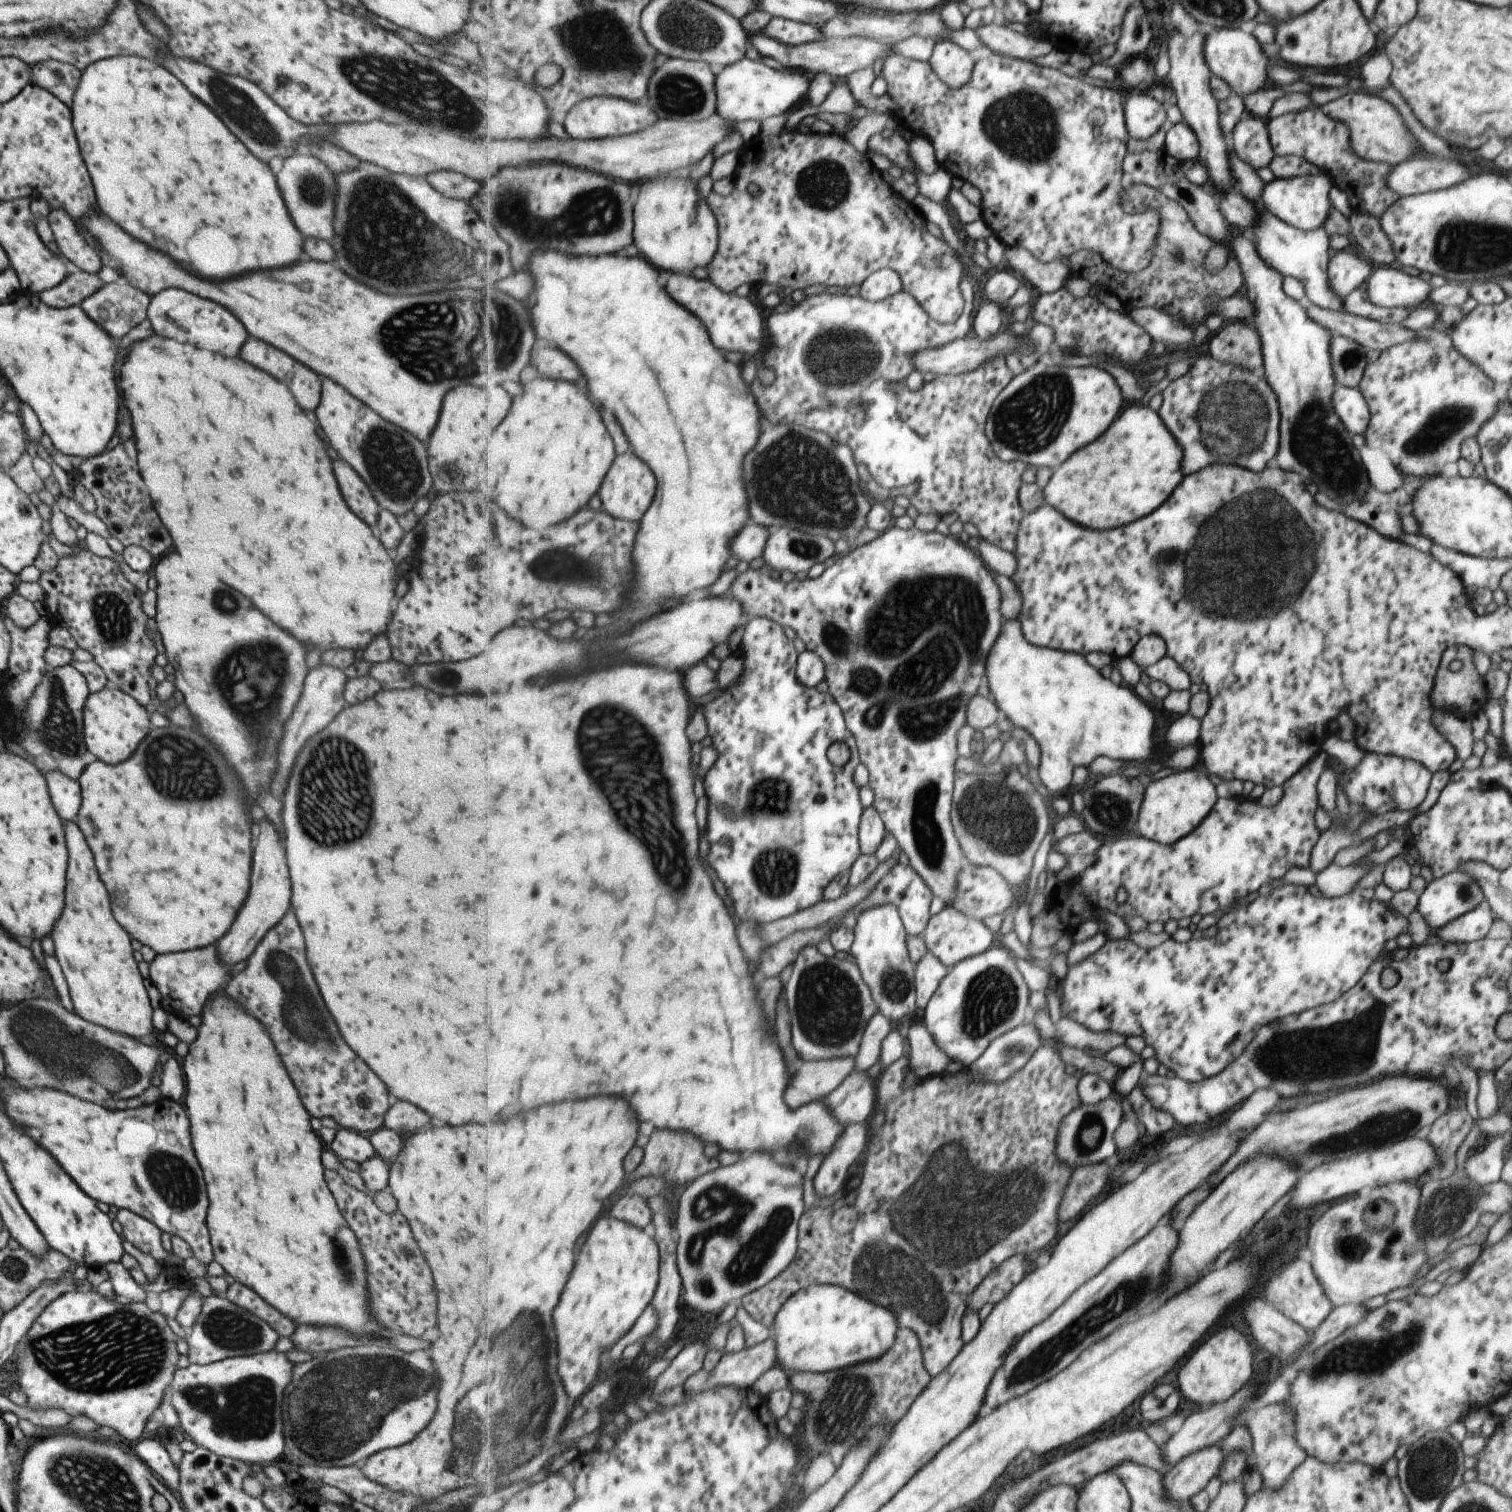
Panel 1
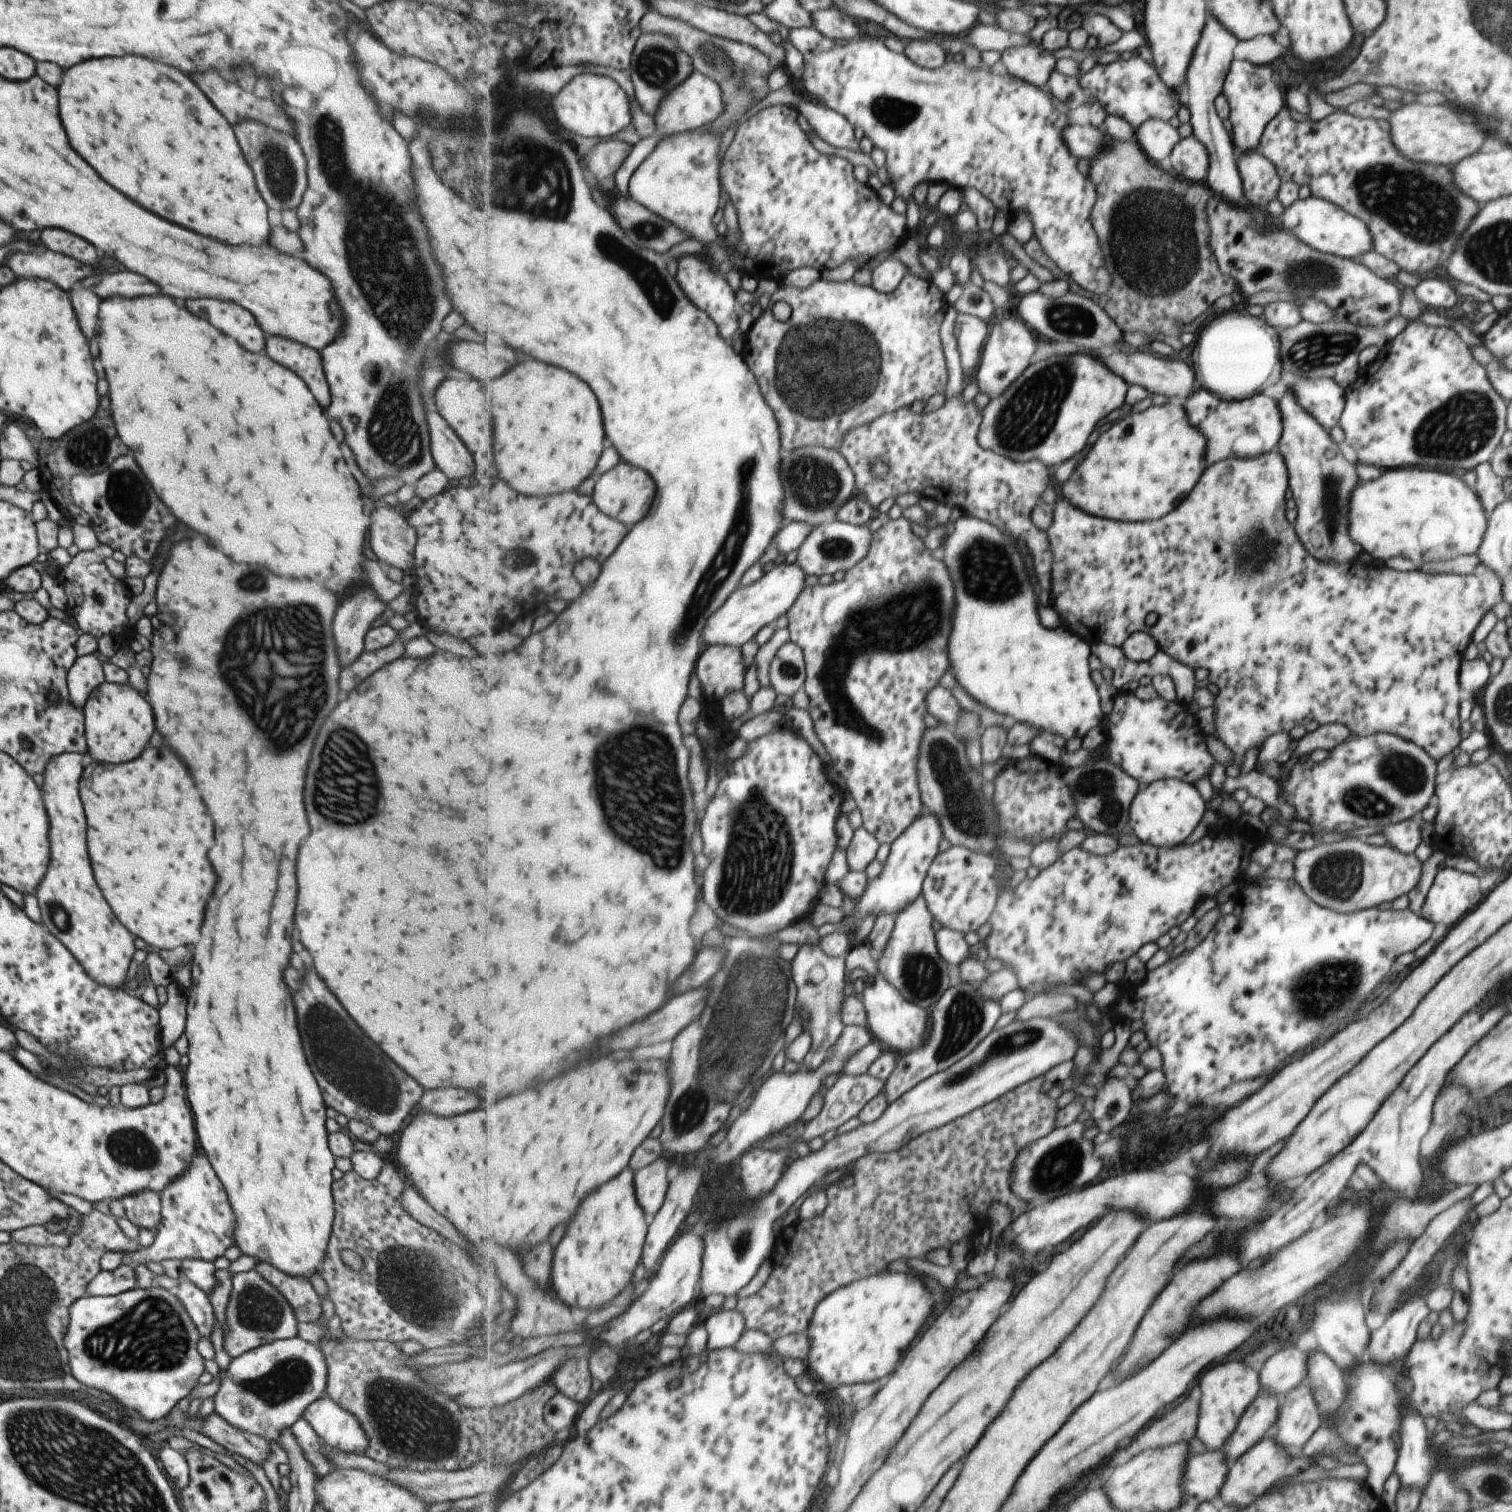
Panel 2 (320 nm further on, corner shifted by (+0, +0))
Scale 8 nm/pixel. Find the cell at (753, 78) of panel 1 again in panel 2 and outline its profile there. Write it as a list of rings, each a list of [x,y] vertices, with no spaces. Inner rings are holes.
[[[695,71],[686,81],[670,90],[666,98],[663,98],[656,115],[653,116],[656,124],[655,134],[664,137],[695,130],[713,122],[723,111],[726,111],[726,101],[720,84],[702,72]]]

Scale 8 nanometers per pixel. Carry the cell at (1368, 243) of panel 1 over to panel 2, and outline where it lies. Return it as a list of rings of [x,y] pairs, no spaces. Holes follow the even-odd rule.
[[[1404,286],[1398,310],[1398,316],[1405,320],[1404,327],[1390,341],[1379,345],[1379,352],[1374,360],[1363,367],[1359,367],[1353,384],[1347,387],[1347,408],[1342,410],[1343,420],[1338,420],[1339,428],[1343,431],[1344,442],[1353,448],[1353,452],[1357,456],[1357,464],[1373,465],[1381,471],[1411,467],[1441,471],[1451,471],[1453,468],[1474,469],[1479,463],[1489,461],[1494,448],[1501,444],[1502,434],[1507,429],[1506,401],[1502,396],[1499,396],[1498,391],[1493,386],[1489,386],[1485,370],[1477,364],[1475,358],[1471,356],[1469,348],[1459,340],[1459,336],[1453,330],[1442,326],[1427,326],[1427,324],[1419,322],[1419,318],[1407,318],[1407,300],[1411,300],[1411,296],[1414,296],[1414,290],[1411,287]]]

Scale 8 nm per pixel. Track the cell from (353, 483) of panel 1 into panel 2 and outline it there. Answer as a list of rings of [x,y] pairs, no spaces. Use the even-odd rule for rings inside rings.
[[[381,501],[369,514],[369,542],[370,549],[384,569],[393,567],[400,571],[411,570],[416,545],[416,532],[407,524],[406,519],[402,519],[398,515],[395,508],[391,508]]]

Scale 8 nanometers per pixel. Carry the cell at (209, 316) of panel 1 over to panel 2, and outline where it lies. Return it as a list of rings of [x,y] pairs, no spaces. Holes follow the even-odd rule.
[[[203,298],[203,300],[185,300],[185,308],[195,316],[203,316],[213,328],[233,338],[245,350],[249,352],[263,350],[263,332],[259,330],[253,316],[241,306],[225,300]]]

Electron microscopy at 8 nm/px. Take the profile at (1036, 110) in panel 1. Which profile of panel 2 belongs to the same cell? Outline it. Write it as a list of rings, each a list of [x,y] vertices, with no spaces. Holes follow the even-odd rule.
[[[803,27],[798,29],[790,29],[790,41],[800,50],[804,56],[802,64],[804,68],[803,76],[800,78],[805,90],[815,96],[817,100],[821,100],[830,109],[839,111],[847,120],[851,121],[854,128],[862,128],[865,137],[870,139],[872,146],[880,148],[886,154],[885,167],[890,179],[890,185],[895,192],[895,196],[899,196],[905,200],[909,200],[909,196],[913,196],[913,190],[921,184],[926,182],[941,182],[944,184],[951,184],[949,187],[957,189],[977,188],[979,192],[983,192],[985,196],[989,196],[991,202],[997,209],[1005,211],[1005,216],[1011,220],[1015,210],[1027,210],[1028,216],[1033,222],[1033,234],[1041,242],[1044,251],[1049,258],[1053,259],[1062,269],[1071,276],[1071,278],[1083,289],[1094,292],[1095,294],[1105,294],[1111,287],[1113,277],[1109,270],[1107,270],[1106,263],[1104,262],[1104,255],[1102,254],[1102,245],[1098,239],[1098,233],[1094,229],[1094,225],[1090,221],[1090,216],[1094,210],[1095,201],[1098,199],[1095,185],[1090,181],[1090,178],[1083,176],[1077,170],[1077,158],[1069,152],[1069,148],[1065,146],[1064,130],[1067,124],[1067,116],[1065,116],[1065,107],[1060,104],[1057,99],[1049,94],[1044,94],[1043,90],[1037,90],[1034,85],[1030,85],[1025,81],[1021,81],[1013,77],[1011,74],[995,74],[990,72],[985,66],[980,66],[977,69],[967,68],[963,63],[953,62],[949,60],[938,69],[928,69],[910,59],[904,52],[897,53],[887,48],[885,40],[875,40],[869,38],[861,38],[858,41],[851,41],[847,44],[837,44],[829,37],[826,37],[819,29],[815,27]],[[1055,100],[1055,104],[1053,104]],[[1057,106],[1061,106],[1063,114],[1057,112]],[[1063,132],[1063,138],[1061,138]]]

